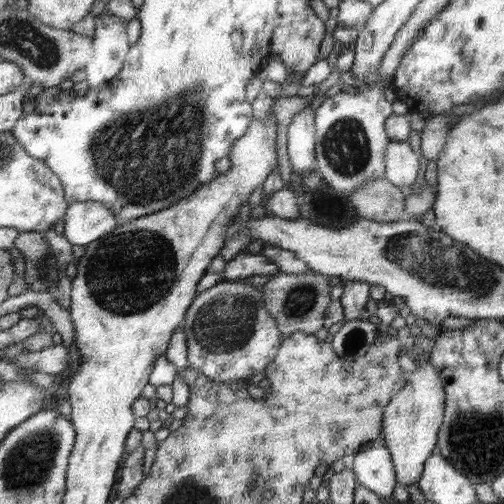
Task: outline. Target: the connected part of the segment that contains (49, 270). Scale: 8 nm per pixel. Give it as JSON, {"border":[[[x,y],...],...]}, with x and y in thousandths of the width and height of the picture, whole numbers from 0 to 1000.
{"border":[[[44,460],[34,492],[48,506],[52,536],[48,554],[56,571],[67,579],[95,581],[121,552],[117,518],[101,508],[89,464],[79,460]]]}

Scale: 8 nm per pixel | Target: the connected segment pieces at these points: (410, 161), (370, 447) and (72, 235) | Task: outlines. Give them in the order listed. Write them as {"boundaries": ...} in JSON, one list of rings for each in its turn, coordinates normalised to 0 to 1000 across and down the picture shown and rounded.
{"boundaries":[[[[774,280],[766,288],[760,351],[798,373],[821,365],[833,333],[833,310],[833,302],[817,298],[812,280]]],[[[758,871],[724,881],[702,903],[694,929],[708,956],[722,968],[738,972],[756,988],[778,988],[778,976],[786,968],[784,921]]],[[[187,399],[141,403],[125,437],[127,472],[157,490],[171,490],[238,448],[220,415]]]]}

